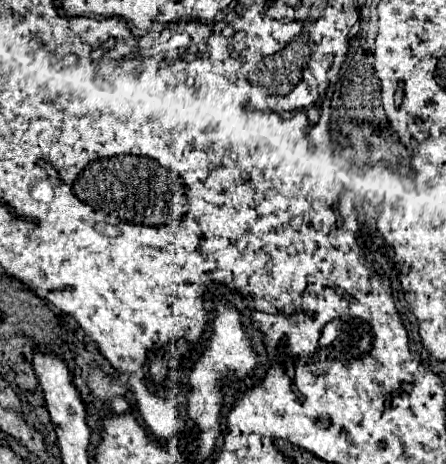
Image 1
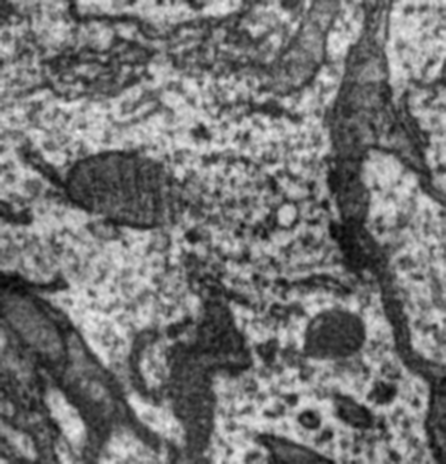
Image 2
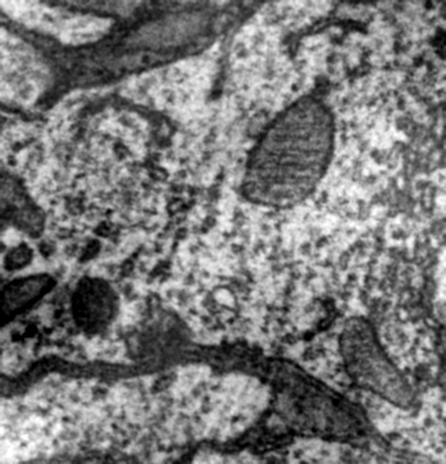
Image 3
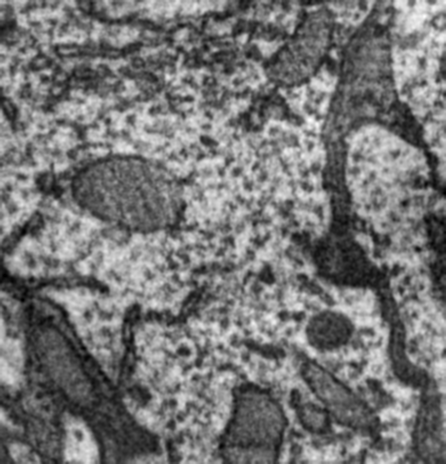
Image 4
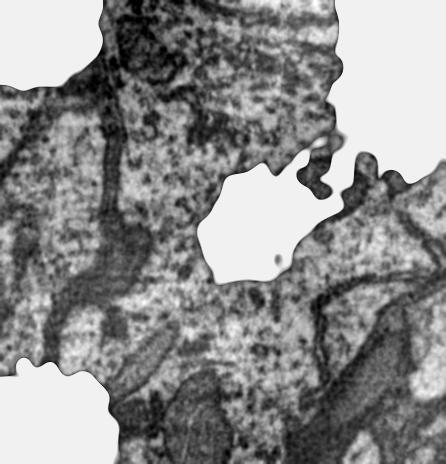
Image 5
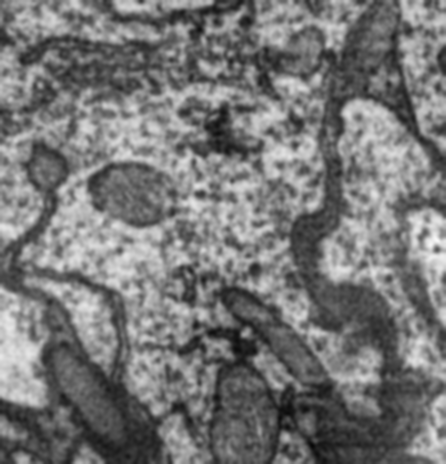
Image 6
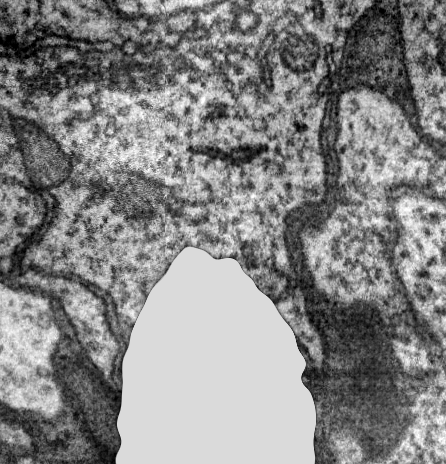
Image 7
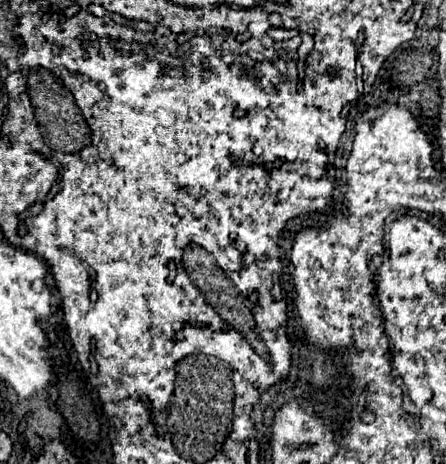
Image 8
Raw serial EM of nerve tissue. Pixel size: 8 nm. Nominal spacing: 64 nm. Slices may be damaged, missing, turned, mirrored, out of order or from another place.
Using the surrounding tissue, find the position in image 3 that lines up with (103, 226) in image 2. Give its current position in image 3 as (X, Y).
(266, 120)

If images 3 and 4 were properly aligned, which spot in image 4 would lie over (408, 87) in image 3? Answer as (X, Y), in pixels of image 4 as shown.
(28, 100)

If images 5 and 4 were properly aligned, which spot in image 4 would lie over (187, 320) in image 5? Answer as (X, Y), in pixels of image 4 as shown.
(258, 320)

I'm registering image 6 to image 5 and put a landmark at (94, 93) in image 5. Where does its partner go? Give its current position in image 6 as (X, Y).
(351, 93)

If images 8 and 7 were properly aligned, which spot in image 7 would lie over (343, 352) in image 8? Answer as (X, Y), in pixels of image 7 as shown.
(363, 328)

